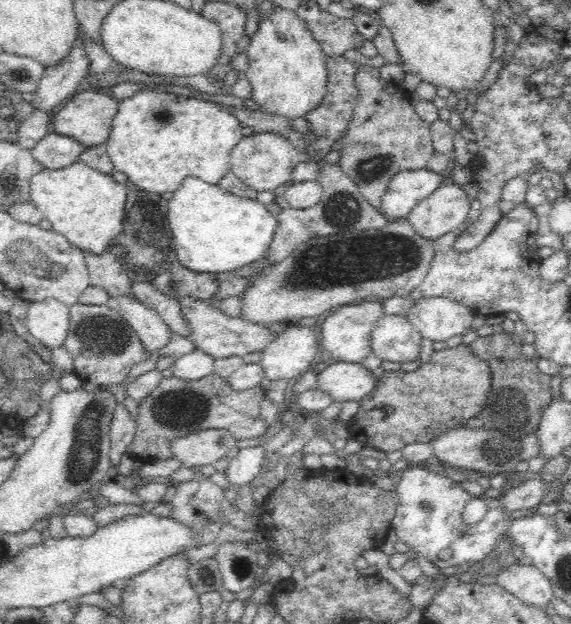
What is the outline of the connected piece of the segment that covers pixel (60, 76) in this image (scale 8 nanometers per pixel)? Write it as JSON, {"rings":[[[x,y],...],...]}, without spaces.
{"rings":[[[80,29],[69,56],[55,66],[43,69],[41,82],[31,103],[35,110],[50,115],[54,108],[58,109],[79,92],[77,88],[89,69],[85,44],[86,38]]]}

